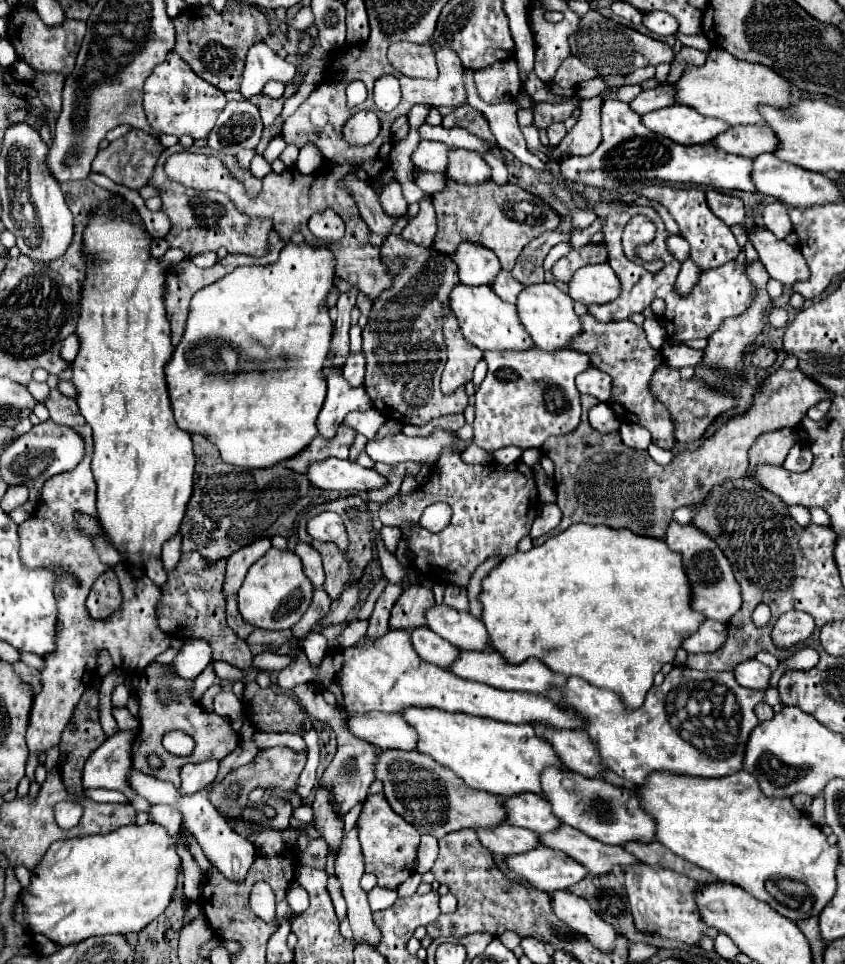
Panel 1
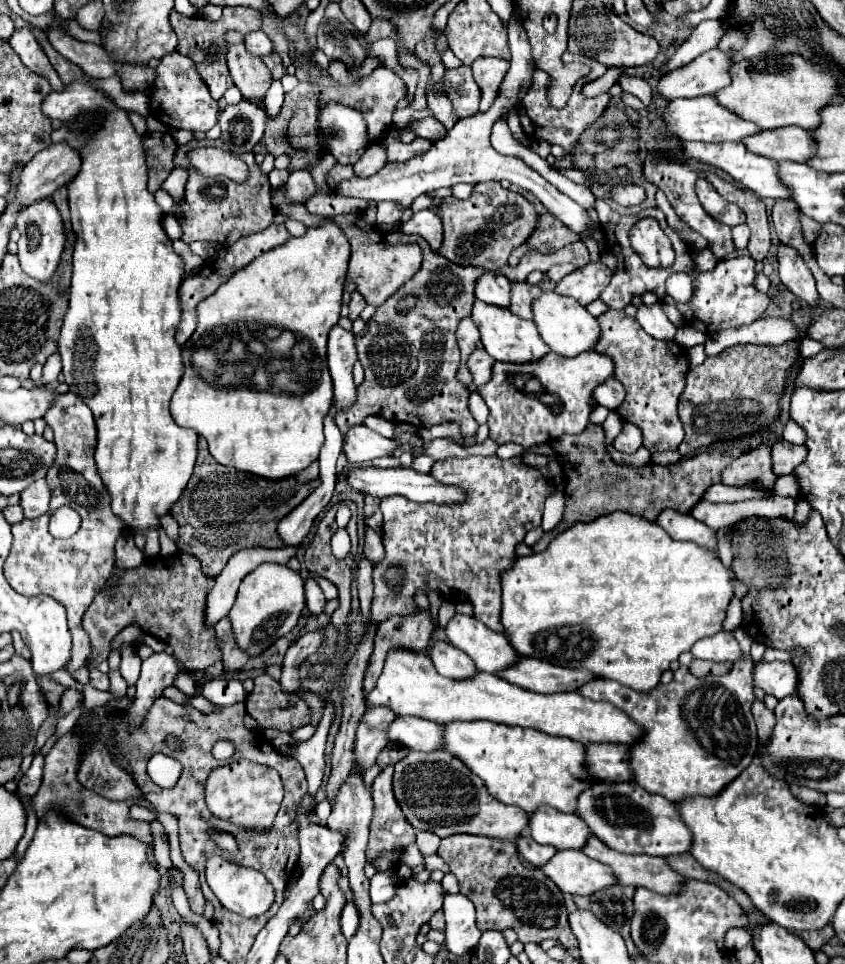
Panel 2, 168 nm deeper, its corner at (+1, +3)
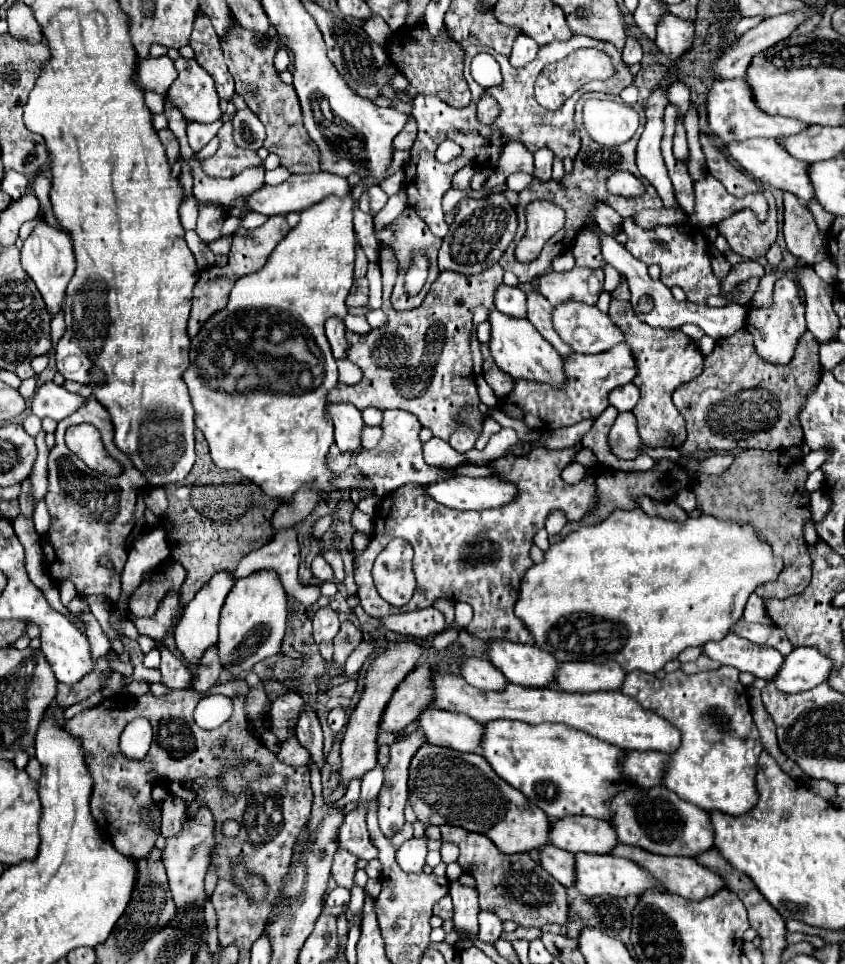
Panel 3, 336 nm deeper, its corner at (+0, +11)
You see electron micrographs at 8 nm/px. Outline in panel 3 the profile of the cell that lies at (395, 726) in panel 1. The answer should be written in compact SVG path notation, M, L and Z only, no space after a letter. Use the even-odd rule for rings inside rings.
M424 709L420 713L418 729L426 733L428 743L448 747L454 751L478 751L484 737L484 725L472 717L450 713L442 709Z

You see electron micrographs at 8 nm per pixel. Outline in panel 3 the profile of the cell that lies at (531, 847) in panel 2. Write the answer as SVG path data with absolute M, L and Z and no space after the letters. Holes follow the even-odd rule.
M546 845L542 849L540 863L564 887L574 885L574 855L572 853L566 853L564 849L558 849L554 845Z

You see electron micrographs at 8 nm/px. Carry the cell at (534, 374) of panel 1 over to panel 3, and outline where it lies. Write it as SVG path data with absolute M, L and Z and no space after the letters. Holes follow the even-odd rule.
M616 345L614 349L598 355L574 353L574 357L564 359L564 367L568 379L564 389L552 389L550 385L536 381L516 381L514 391L500 401L504 413L524 421L528 427L538 431L554 431L560 427L576 425L584 419L596 419L610 405L608 395L614 389L630 383L638 373L634 355L628 345Z

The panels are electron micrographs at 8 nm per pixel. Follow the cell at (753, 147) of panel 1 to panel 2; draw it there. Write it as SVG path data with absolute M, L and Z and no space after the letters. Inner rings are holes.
M781 127L781 129L771 129L771 131L761 131L755 133L753 137L745 137L743 145L757 155L775 159L775 161L797 161L797 163L805 163L809 157L813 157L815 153L815 143L809 131L801 129L801 127Z

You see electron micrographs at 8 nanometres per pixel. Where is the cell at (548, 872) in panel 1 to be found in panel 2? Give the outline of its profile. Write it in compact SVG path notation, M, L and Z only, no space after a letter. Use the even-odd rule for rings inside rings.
M575 849L557 851L551 861L537 869L543 871L563 893L571 895L589 895L597 889L617 883L607 865L597 863L595 859L589 859L587 855Z

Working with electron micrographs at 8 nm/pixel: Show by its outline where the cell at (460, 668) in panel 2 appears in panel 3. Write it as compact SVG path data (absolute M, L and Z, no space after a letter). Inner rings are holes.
M468 657L462 661L462 677L476 689L482 691L500 691L506 689L508 681L502 673L498 673L498 669L494 669L494 665L486 659L476 659L476 657Z

